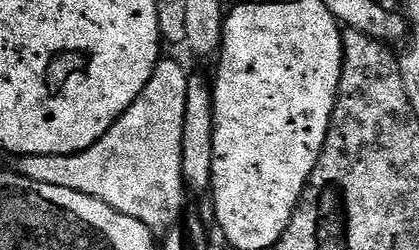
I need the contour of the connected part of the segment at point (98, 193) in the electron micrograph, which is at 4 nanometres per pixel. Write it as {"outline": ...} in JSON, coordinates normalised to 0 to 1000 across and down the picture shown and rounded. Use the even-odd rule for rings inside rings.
{"outline":[[[382,240],[365,316],[327,380],[327,396],[260,508],[239,564],[215,580],[191,612],[165,620],[79,620],[43,632],[41,688],[48,708],[67,708],[88,732],[117,732],[117,748],[146,748],[177,772],[251,812],[282,852],[308,860],[363,924],[399,924],[408,900],[439,864],[437,688],[432,684],[432,524],[442,508],[442,380],[446,376],[449,280],[442,284],[418,244]]]}

